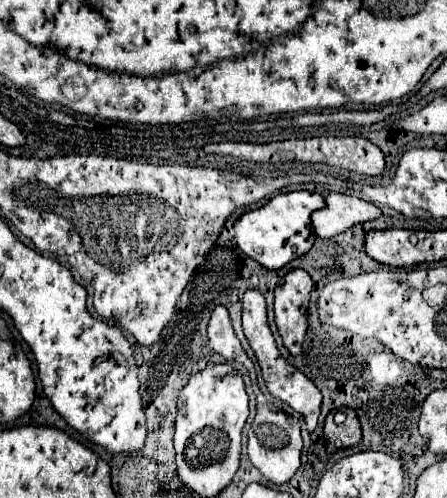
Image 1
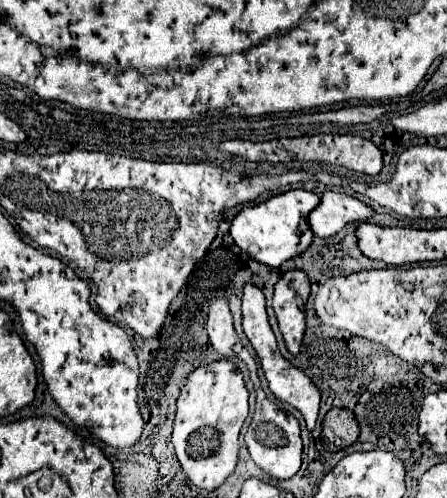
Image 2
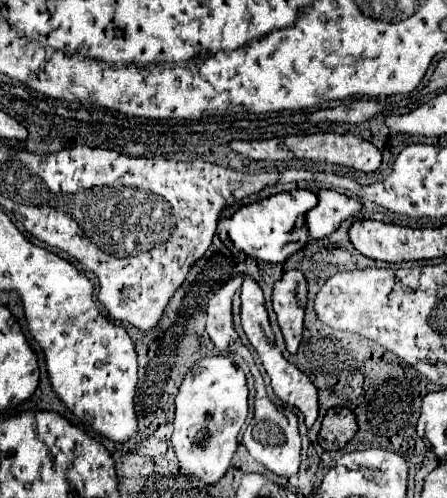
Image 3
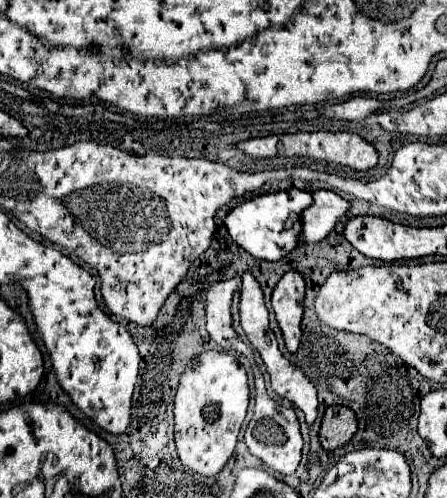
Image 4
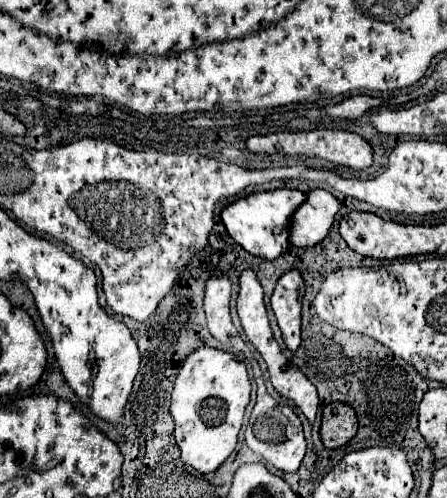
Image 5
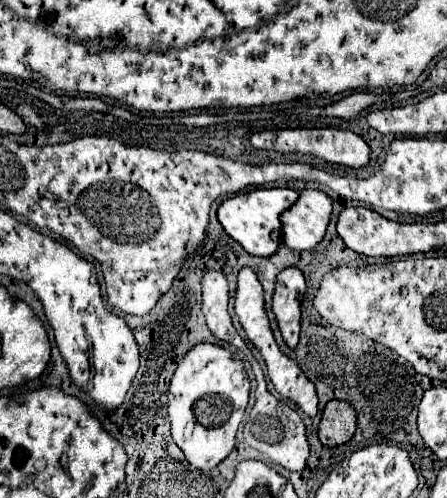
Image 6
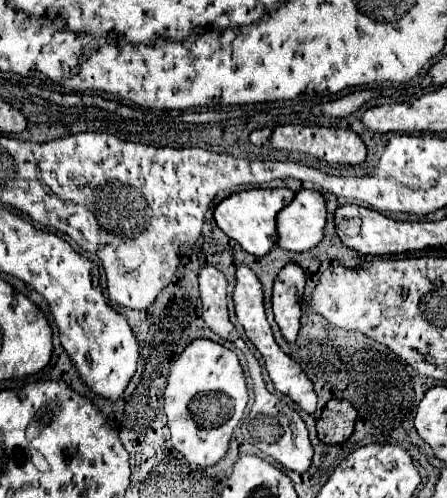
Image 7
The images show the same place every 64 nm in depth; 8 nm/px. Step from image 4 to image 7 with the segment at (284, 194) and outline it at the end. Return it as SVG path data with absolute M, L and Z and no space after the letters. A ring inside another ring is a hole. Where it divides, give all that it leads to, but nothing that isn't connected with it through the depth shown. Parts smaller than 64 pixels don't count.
M250 188L240 190L224 198L214 208L214 220L218 228L232 240L236 240L248 254L252 256L266 256L270 248L276 244L276 214L290 204L294 198L294 192L288 188L274 188L274 190L262 190L262 188Z

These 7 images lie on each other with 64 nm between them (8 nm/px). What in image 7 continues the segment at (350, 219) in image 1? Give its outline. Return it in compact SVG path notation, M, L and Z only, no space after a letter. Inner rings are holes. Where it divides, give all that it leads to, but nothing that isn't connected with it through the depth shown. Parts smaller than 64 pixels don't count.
M300 190L294 200L278 212L278 246L290 252L306 252L314 248L324 234L326 204L320 192Z

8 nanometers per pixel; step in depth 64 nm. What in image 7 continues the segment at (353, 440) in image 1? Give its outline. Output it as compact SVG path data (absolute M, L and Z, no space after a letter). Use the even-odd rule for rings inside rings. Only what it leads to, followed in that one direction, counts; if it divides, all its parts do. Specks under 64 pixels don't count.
M332 398L326 402L322 416L316 424L318 438L324 444L342 444L350 438L356 422L356 410L348 400Z

